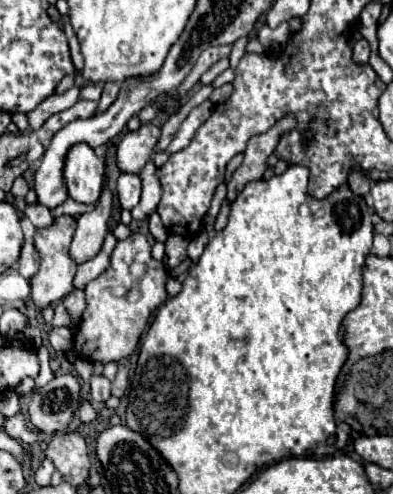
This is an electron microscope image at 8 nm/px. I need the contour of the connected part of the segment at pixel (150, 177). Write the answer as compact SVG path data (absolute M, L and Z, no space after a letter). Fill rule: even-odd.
M153 159L147 161L145 169L141 171L142 193L139 205L135 209L131 209L133 219L147 219L151 213L155 213L157 205L162 197L162 188L157 177L157 167L153 163Z

